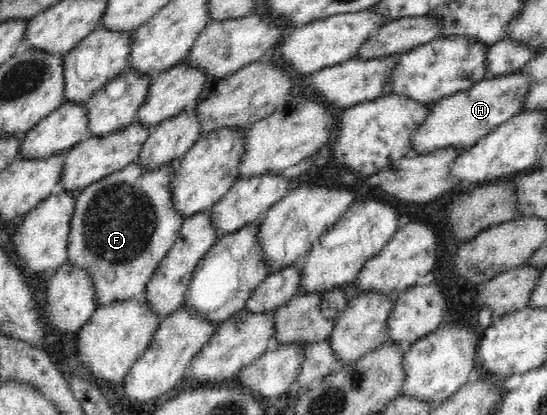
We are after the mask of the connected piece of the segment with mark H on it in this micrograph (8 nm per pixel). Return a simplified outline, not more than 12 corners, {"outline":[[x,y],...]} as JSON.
{"outline":[[519,69],[440,99],[414,151],[473,147],[523,112]]}

